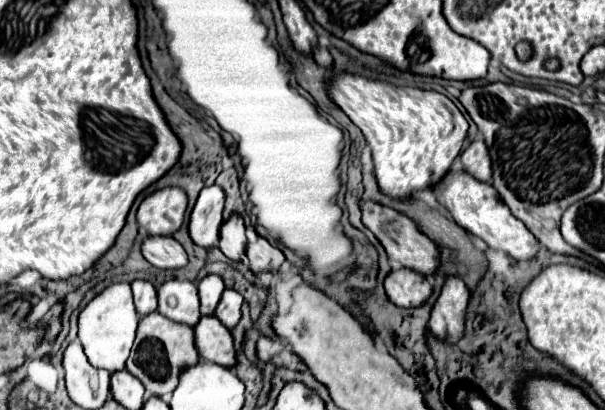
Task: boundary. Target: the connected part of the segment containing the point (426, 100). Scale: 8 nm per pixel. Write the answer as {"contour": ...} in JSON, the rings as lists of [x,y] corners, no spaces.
{"contour":[[[338,72],[326,88],[330,100],[364,132],[372,150],[380,190],[392,198],[408,198],[414,190],[430,188],[462,152],[468,122],[456,104],[440,92],[392,86],[384,80]]]}

